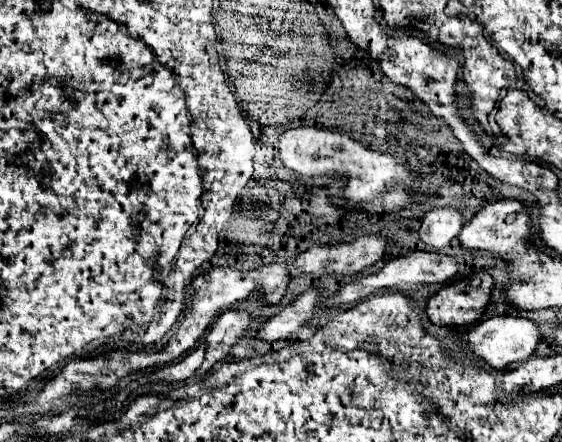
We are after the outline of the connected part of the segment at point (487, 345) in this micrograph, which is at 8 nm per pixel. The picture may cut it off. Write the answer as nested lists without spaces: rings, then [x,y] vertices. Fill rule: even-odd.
[[[490,316],[488,320],[474,326],[468,334],[462,334],[462,338],[468,342],[468,346],[478,354],[482,360],[486,360],[492,368],[504,368],[512,362],[526,360],[544,340],[540,326],[534,320],[520,318],[520,316]]]

